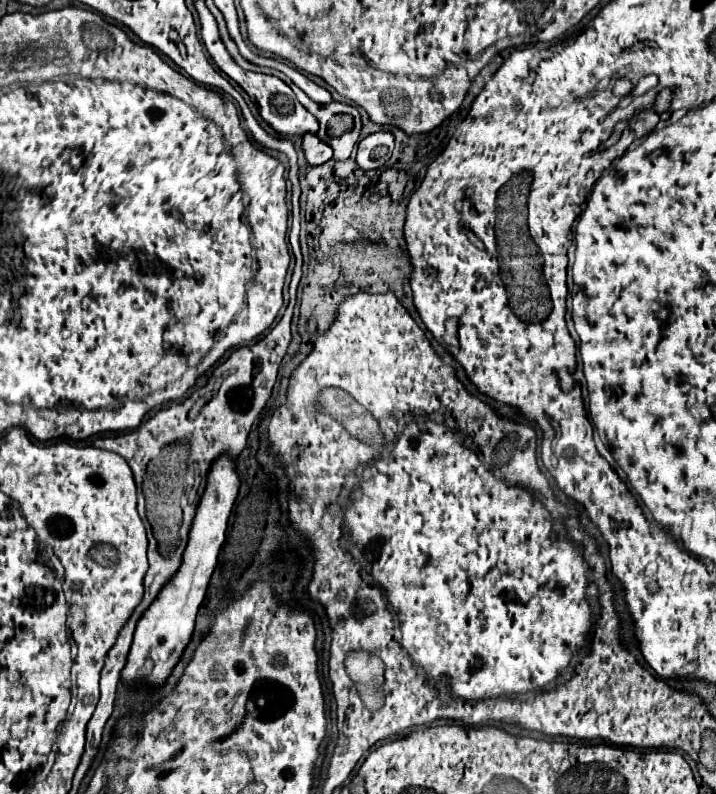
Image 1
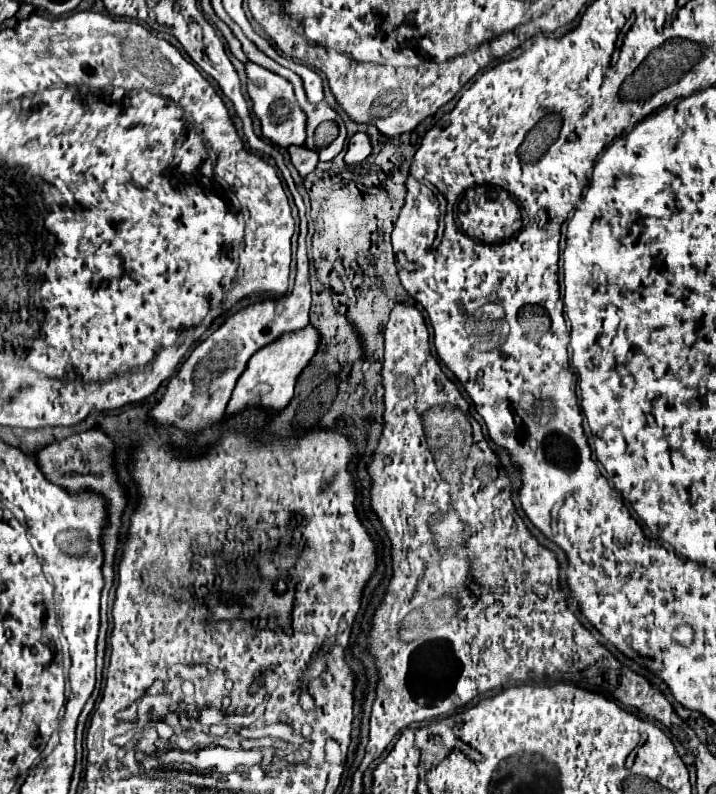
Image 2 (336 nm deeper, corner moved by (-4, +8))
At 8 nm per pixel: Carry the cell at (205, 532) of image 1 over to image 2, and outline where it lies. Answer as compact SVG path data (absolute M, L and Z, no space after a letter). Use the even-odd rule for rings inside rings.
M308 323L304 329L284 333L270 345L256 351L256 355L252 355L252 359L248 361L248 367L244 369L244 373L238 379L236 391L232 393L226 413L234 415L238 411L244 411L246 407L256 407L256 405L272 409L272 411L284 409L292 399L296 377L308 365L308 361L314 357L318 345L320 345L320 331L312 323Z

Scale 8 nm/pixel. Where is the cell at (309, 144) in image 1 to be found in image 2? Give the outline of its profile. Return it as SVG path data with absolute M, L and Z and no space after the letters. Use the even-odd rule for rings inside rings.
M300 145L300 147L290 147L288 153L292 157L292 165L298 169L298 173L302 177L312 173L318 165L318 153L314 149L308 149L308 147Z

